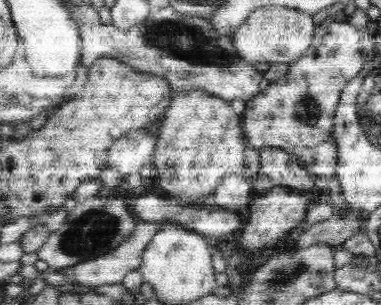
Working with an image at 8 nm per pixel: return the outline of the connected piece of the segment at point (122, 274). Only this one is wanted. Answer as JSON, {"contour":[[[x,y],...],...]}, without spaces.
{"contour":[[[138,222],[133,234],[120,246],[95,259],[65,268],[65,272],[87,286],[122,284],[126,276],[139,270],[143,252],[158,229],[152,223]]]}

